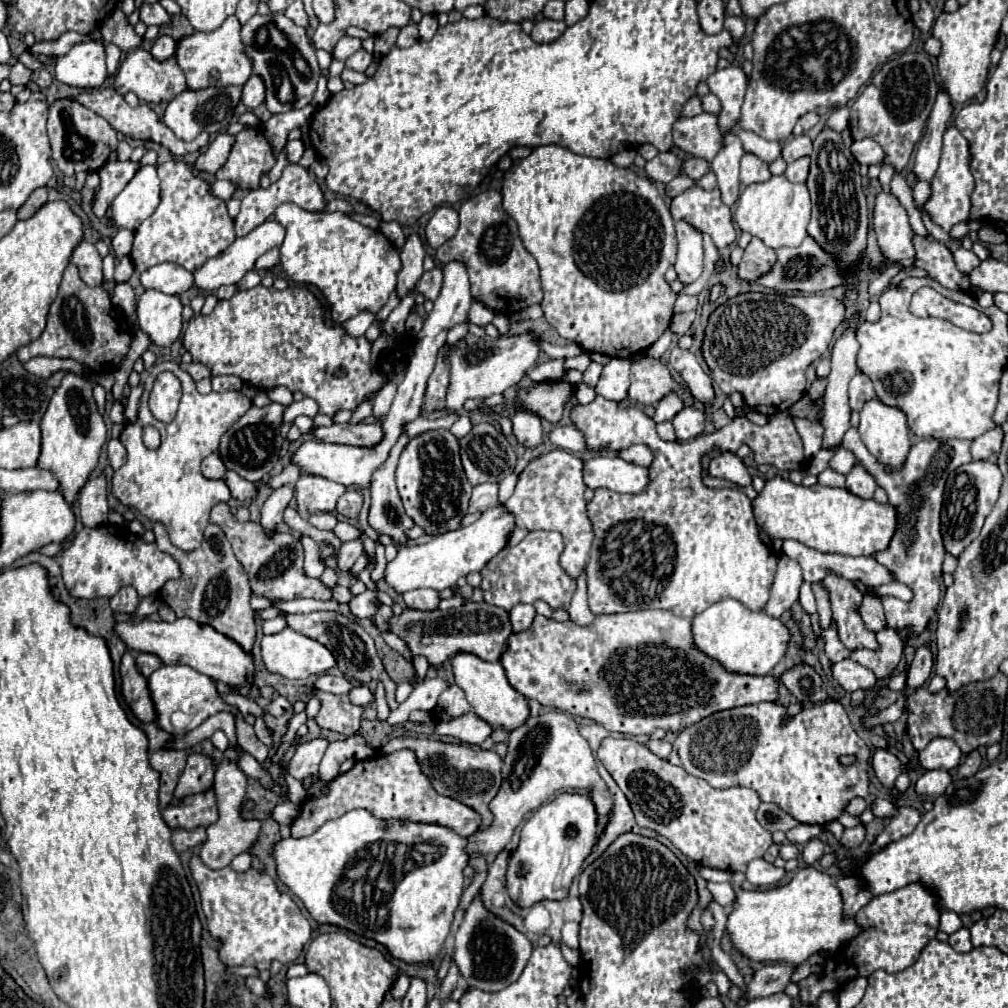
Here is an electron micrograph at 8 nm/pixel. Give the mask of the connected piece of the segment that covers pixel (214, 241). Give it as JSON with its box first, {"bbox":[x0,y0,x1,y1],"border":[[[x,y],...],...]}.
{"bbox":[130,161,234,273],"border":[[[184,161],[162,163],[158,167],[158,177],[160,205],[136,229],[130,259],[140,273],[164,261],[182,265],[188,271],[196,271],[204,261],[216,257],[234,243],[234,221],[228,217],[226,203],[212,197],[208,193],[210,185]]]}

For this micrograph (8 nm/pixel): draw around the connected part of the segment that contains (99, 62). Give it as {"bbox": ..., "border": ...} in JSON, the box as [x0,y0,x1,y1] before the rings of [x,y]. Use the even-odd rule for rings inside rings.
{"bbox":[54,41,106,89],"border":[[[98,41],[78,43],[56,61],[54,77],[70,87],[98,89],[106,81],[104,45]]]}

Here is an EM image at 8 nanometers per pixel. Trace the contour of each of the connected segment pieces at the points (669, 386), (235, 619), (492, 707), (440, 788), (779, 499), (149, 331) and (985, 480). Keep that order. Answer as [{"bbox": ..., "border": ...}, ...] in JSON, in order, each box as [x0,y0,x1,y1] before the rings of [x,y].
[{"bbox":[630,357,694,405],"border":[[[642,357],[638,361],[632,361],[630,367],[630,401],[636,401],[640,405],[658,403],[668,393],[676,393],[684,405],[694,405],[694,397],[688,391],[688,387],[680,385],[672,375],[670,369],[652,357]]]},{"bbox":[154,523,256,653],"border":[[[154,523],[154,535],[156,547],[160,551],[166,551],[168,555],[174,555],[182,571],[178,579],[164,583],[164,587],[160,589],[162,601],[174,609],[176,617],[190,617],[198,623],[212,625],[218,633],[226,635],[228,639],[234,639],[234,643],[238,643],[246,653],[252,653],[256,637],[254,611],[250,607],[252,589],[248,583],[248,575],[234,557],[230,541],[222,533],[222,529],[218,525],[208,525],[204,531],[202,545],[190,553],[174,547],[168,541],[168,533],[162,523]]]},{"bbox":[452,653,530,731],"border":[[[460,653],[452,659],[452,671],[454,671],[456,685],[466,693],[466,699],[468,699],[472,711],[482,721],[486,721],[490,727],[494,727],[494,729],[504,727],[506,731],[514,731],[514,727],[520,727],[530,717],[530,707],[528,707],[526,697],[510,687],[504,667],[498,661],[488,663],[488,661],[478,659],[476,655]]]},{"bbox":[382,737,502,829],"border":[[[394,737],[382,747],[382,753],[394,753],[400,749],[410,749],[416,753],[422,773],[430,779],[438,795],[444,795],[468,805],[470,809],[480,813],[482,817],[480,827],[482,829],[490,827],[492,813],[488,811],[488,803],[494,799],[502,783],[502,777],[500,777],[502,759],[498,757],[498,753],[484,751],[480,747],[470,747],[464,743],[442,743],[436,739],[418,739],[418,737]]]},{"bbox":[752,475,896,555],"border":[[[776,475],[774,479],[768,479],[764,489],[752,499],[752,511],[754,519],[760,531],[768,533],[772,539],[794,539],[800,541],[820,553],[840,553],[840,555],[874,555],[876,551],[884,551],[894,535],[896,529],[896,509],[892,505],[880,505],[872,499],[860,499],[852,495],[846,489],[832,489],[824,485],[796,485],[790,479],[784,479]]]},{"bbox":[138,291,182,347],"border":[[[144,291],[138,299],[138,325],[152,345],[168,347],[182,331],[182,303],[174,295],[160,291]]]},{"bbox":[942,461,1002,557],"border":[[[972,461],[950,473],[946,481],[946,499],[942,505],[942,539],[944,549],[952,557],[960,553],[980,535],[986,515],[992,511],[1002,485],[1002,473],[996,463],[990,461]]]}]

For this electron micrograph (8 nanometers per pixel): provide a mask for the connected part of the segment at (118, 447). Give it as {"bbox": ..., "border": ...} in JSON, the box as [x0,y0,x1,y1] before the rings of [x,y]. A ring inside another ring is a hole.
{"bbox":[108,439,126,467],"border":[[[112,439],[108,443],[108,457],[110,457],[112,467],[122,467],[126,463],[126,449],[120,443],[120,439]]]}

